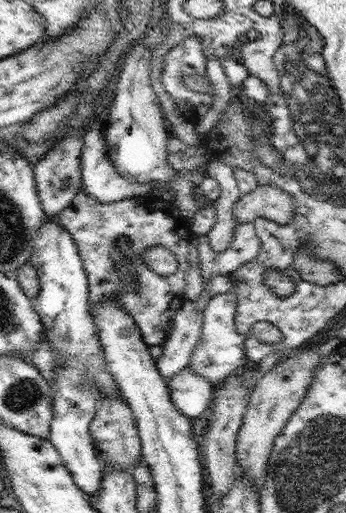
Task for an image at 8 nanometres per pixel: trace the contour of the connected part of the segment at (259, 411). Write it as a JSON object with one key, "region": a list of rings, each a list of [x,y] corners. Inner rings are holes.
{"region":[[[302,349],[292,357],[284,357],[277,362],[274,369],[262,376],[253,387],[244,419],[242,429],[239,431],[239,439],[236,444],[237,465],[240,465],[242,473],[246,473],[252,479],[252,487],[256,487],[258,492],[264,487],[268,467],[276,436],[284,429],[294,410],[300,407],[300,401],[306,396],[308,386],[312,382],[314,369],[321,365],[321,360],[326,355],[318,355],[316,352]]]}

